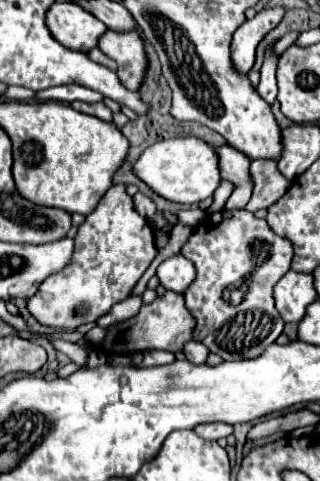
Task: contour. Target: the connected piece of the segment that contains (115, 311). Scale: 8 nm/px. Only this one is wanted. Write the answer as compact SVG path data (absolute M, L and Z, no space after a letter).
M130 295L130 297L126 297L124 301L116 303L116 305L110 309L110 313L106 313L106 315L110 315L110 323L108 323L108 325L120 323L120 321L126 321L126 319L134 317L134 315L138 313L140 305L142 305L142 297L140 297L140 295Z

